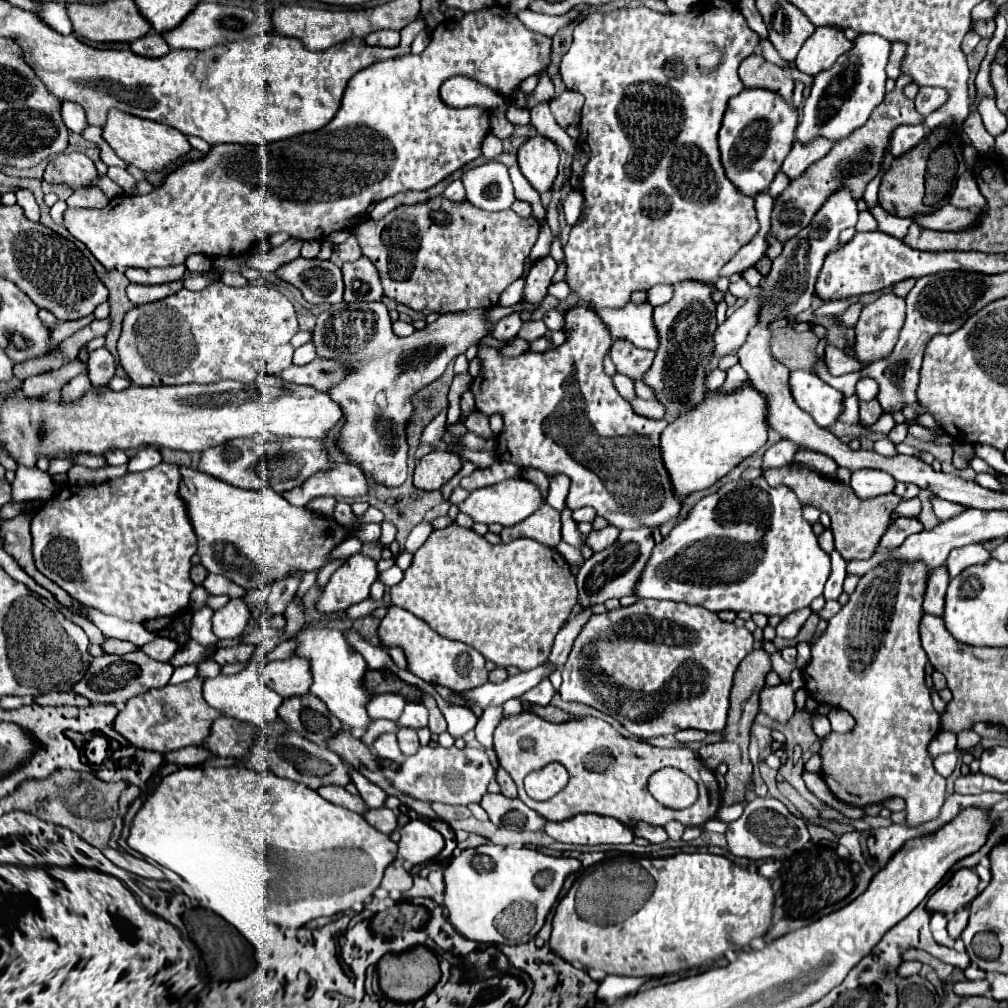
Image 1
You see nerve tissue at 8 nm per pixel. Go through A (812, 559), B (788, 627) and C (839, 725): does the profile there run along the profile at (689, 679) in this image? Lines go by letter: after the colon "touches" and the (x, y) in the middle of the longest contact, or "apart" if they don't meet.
A: touches (680, 602)
B: apart
C: apart

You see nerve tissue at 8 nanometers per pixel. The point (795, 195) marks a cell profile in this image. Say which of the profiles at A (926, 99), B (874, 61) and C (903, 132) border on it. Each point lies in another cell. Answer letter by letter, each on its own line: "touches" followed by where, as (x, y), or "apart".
A: touches (916, 109)
B: touches (865, 122)
C: touches (897, 126)

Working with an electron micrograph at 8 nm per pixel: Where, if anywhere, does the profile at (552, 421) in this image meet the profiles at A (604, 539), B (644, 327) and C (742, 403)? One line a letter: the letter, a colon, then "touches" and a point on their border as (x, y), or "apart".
A: touches (615, 526)
B: touches (604, 324)
C: touches (664, 465)

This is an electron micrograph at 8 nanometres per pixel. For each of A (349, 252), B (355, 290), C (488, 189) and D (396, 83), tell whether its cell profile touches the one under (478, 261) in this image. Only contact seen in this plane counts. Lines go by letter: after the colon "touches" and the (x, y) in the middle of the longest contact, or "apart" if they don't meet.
A: touches (357, 242)
B: touches (377, 271)
C: touches (485, 209)
D: touches (359, 220)

